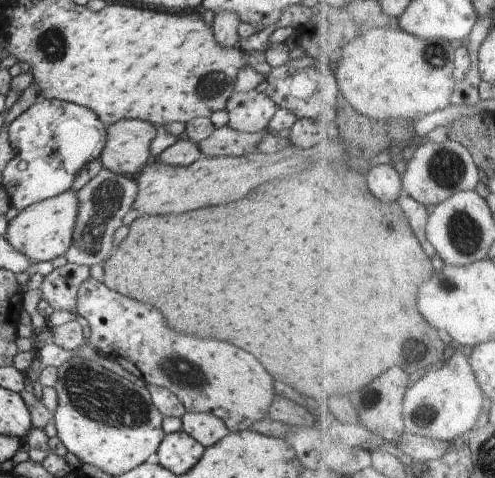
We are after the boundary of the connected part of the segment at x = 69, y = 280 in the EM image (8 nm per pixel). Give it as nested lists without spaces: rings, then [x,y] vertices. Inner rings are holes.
[[[68,262],[44,276],[40,297],[55,310],[75,311],[81,283],[89,278],[89,267]]]

